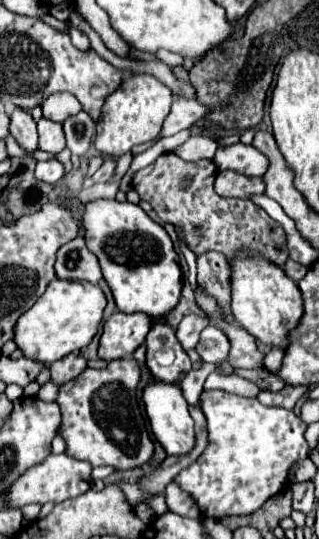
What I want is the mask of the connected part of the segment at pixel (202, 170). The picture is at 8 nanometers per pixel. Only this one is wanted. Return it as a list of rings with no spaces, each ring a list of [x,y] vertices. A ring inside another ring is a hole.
[[[164,153],[154,163],[132,175],[132,189],[138,191],[140,199],[154,207],[162,223],[182,231],[182,241],[192,253],[202,255],[208,251],[220,251],[230,261],[238,251],[242,251],[248,255],[260,255],[282,267],[288,259],[284,229],[274,221],[272,235],[272,219],[264,209],[248,199],[228,199],[216,195],[214,175],[216,167],[212,161],[184,161],[174,153]],[[184,179],[190,181],[186,187]]]

